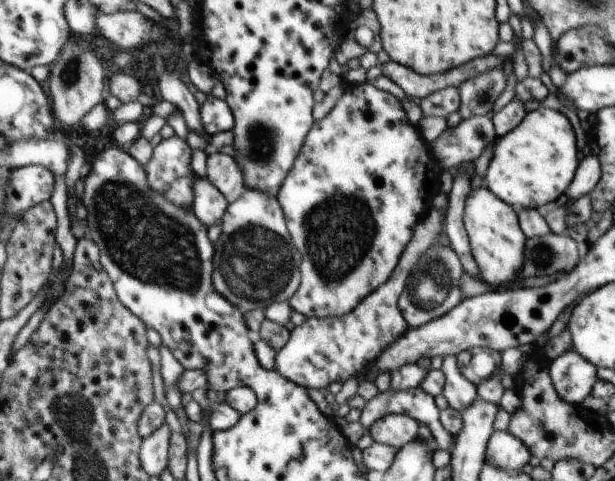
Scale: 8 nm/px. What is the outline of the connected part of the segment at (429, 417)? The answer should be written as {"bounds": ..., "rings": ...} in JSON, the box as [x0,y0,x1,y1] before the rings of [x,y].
{"bounds":[359,387,454,451],"rings":[[[420,387],[407,391],[381,392],[369,400],[365,408],[361,410],[359,422],[369,431],[383,416],[394,413],[409,416],[425,424],[440,450],[449,451],[452,448],[454,437],[441,425],[440,410],[434,398]]]}

